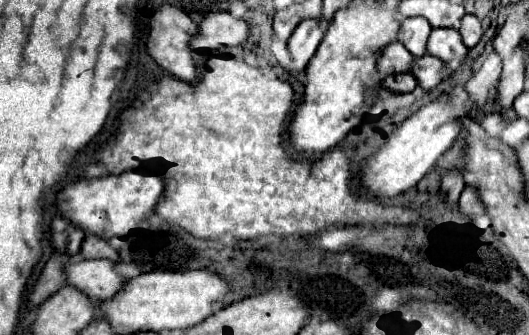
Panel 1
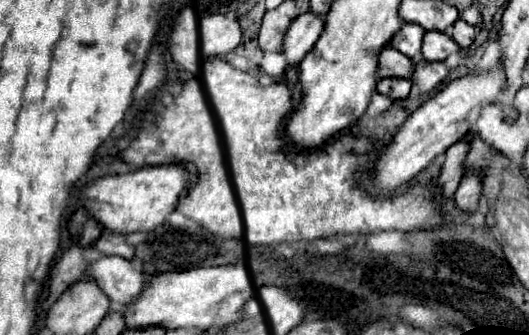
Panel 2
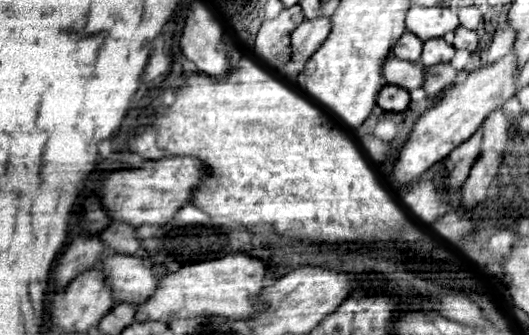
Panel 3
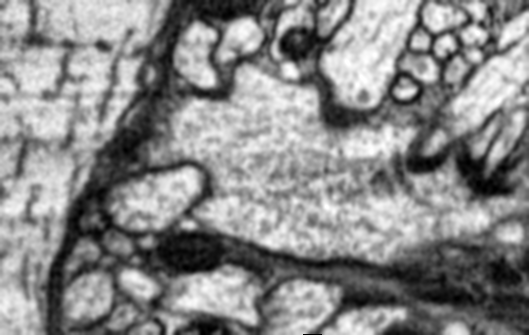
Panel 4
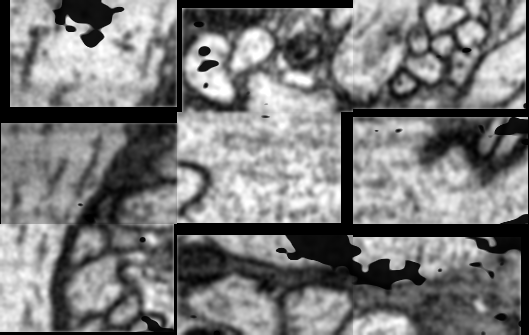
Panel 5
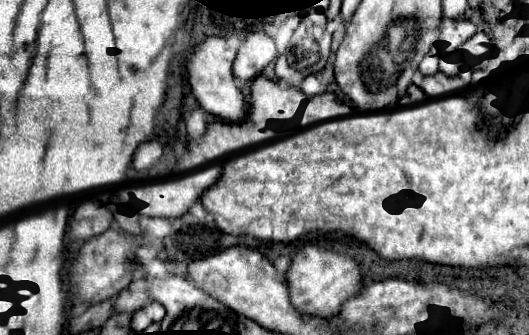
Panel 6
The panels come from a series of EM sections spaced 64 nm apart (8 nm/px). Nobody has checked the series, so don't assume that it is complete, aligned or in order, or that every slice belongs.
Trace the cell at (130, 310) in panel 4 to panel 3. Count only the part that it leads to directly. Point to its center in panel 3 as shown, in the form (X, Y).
(124, 314)

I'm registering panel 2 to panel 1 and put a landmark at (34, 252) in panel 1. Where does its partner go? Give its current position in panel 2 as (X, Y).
(42, 250)

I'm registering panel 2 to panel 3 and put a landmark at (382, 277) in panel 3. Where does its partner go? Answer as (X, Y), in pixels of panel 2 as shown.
(350, 295)

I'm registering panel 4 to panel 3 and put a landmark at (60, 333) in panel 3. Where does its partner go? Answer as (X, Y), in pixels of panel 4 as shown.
(58, 334)

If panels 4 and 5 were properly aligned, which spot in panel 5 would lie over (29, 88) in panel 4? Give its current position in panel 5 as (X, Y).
(38, 83)

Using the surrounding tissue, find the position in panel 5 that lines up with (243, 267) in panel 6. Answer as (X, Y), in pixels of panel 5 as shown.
(247, 291)

